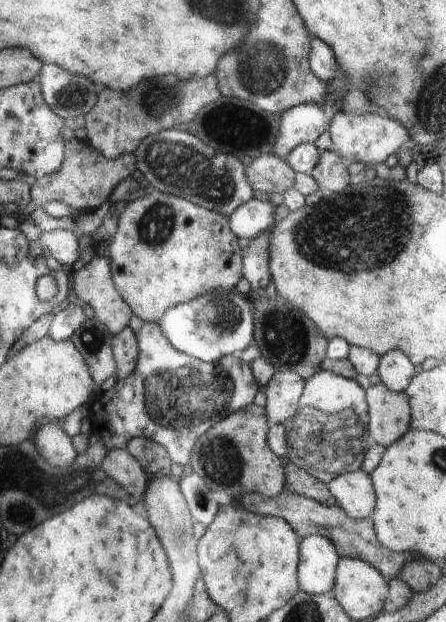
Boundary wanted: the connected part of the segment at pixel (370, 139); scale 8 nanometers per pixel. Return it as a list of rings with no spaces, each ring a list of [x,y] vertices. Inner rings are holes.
[[[341,111],[335,113],[328,132],[333,140],[333,151],[346,159],[348,163],[363,163],[367,168],[384,163],[390,155],[397,154],[401,145],[410,139],[407,129],[399,121],[370,112],[363,115]]]

